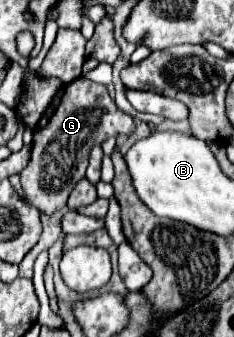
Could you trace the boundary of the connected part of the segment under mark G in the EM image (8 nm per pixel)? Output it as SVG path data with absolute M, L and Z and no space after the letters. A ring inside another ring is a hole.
M86 76L66 84L58 90L44 116L34 128L32 156L28 166L20 172L20 182L24 196L22 200L38 208L42 214L52 216L66 206L66 200L78 180L86 176L86 164L90 150L96 144L116 138L120 134L132 136L136 124L132 116L118 110L114 100L108 96L106 86L88 80Z

